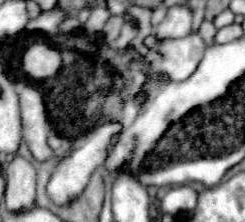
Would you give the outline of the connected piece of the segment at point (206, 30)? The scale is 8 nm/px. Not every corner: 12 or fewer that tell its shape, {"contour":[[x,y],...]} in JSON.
{"contour":[[203,20],[199,36],[207,46],[213,44],[215,26],[209,20]]}

